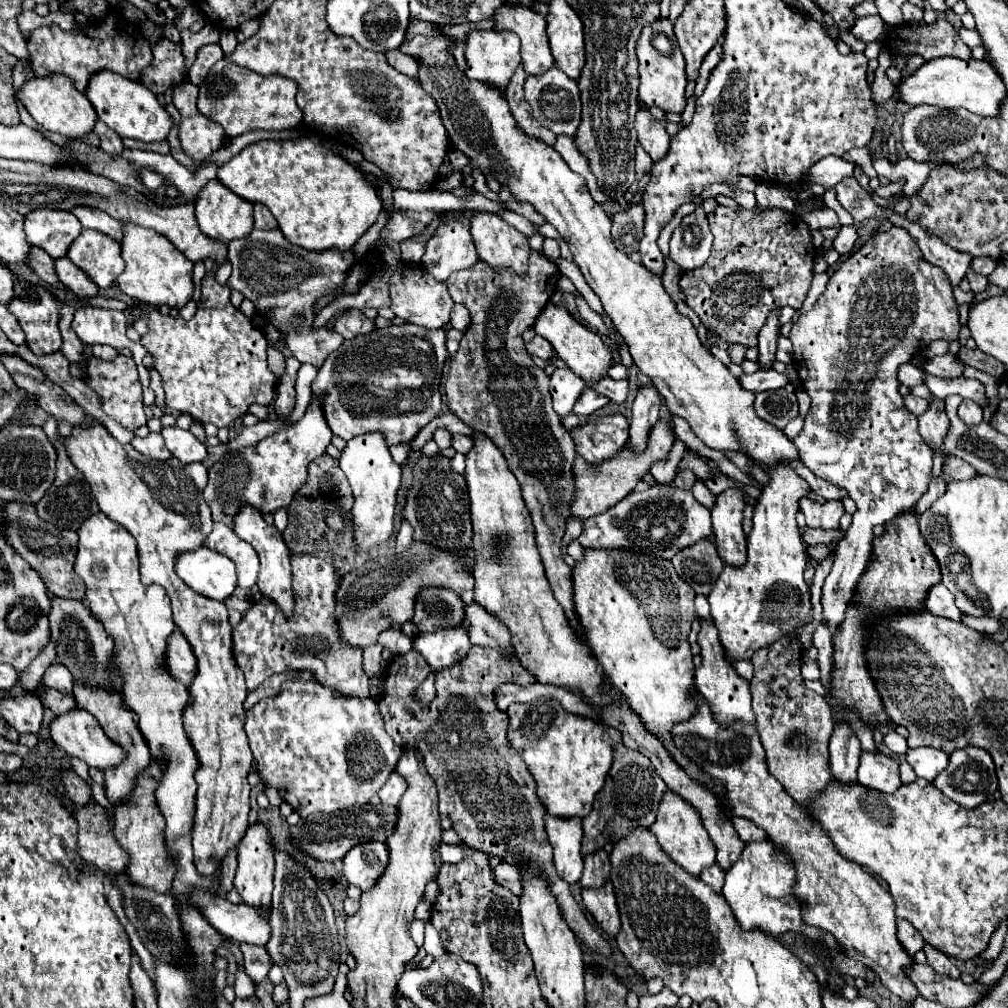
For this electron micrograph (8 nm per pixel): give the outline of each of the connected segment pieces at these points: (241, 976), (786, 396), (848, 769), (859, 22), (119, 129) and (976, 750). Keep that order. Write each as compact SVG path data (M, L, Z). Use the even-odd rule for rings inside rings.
M238 969L236 971L236 983L234 983L234 991L236 991L236 997L240 999L250 999L254 995L254 983L252 979L244 973L244 969Z
M774 389L768 393L758 393L754 401L754 411L760 419L770 425L784 429L798 415L796 395L786 389Z
M838 723L830 737L830 771L844 785L856 785L856 769L862 755L860 741L848 723Z
M874 15L874 17L860 17L860 19L856 19L856 23L850 29L850 33L862 43L870 43L870 41L876 41L878 35L882 35L882 29L884 29L882 17Z
M112 71L94 73L90 77L90 83L88 83L84 95L94 105L98 119L102 119L120 137L130 137L130 139L140 139L140 141L152 143L152 141L164 141L172 129L172 117L156 101L156 95L152 91L148 91L142 83L130 81L118 73L112 73Z
M966 747L966 749L958 749L950 755L950 763L946 767L946 771L942 771L938 775L938 779L932 781L932 785L942 791L948 799L956 801L958 805L966 807L966 809L974 809L980 803L984 803L996 789L998 789L998 781L996 781L996 773L994 773L994 763L992 757L988 755L988 751L982 751L980 747Z

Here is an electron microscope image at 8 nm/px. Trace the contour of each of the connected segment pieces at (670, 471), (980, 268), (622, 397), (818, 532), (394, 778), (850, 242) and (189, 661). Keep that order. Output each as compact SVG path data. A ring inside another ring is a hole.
M676 439L674 445L672 445L672 449L670 449L670 453L666 455L666 459L658 459L656 463L652 463L650 469L652 469L652 475L654 475L654 479L658 483L666 485L666 483L674 481L676 471L678 471L678 463L680 463L684 451L686 451L686 445ZM660 471L662 471L662 477L660 477Z
M974 257L972 259L972 269L982 275L990 275L996 265L998 265L998 259L990 259L990 257Z
M606 377L606 379L600 379L598 385L594 385L592 389L602 393L604 397L608 397L612 403L624 403L628 397L628 381L626 379L614 381L614 379Z
M804 527L800 529L800 535L802 535L802 541L808 543L808 545L818 545L818 543L830 543L834 539L842 539L844 533L834 529L834 531L824 531L824 529L810 529L810 527Z
M394 771L388 779L388 783L378 791L378 797L382 801L382 805L388 805L388 807L396 807L402 793L406 791L406 781Z
M840 227L838 237L834 239L834 249L836 249L840 255L846 255L846 253L852 251L856 239L858 239L858 233L856 233L854 227Z
M178 629L168 639L166 663L168 663L170 673L184 685L190 685L198 671L194 651L190 651L190 643L186 643L186 637L182 637L182 633Z

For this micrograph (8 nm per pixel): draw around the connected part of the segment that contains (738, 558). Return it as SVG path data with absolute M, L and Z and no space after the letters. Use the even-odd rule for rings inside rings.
M726 489L716 495L712 507L712 525L714 525L714 545L724 563L742 567L746 563L746 535L742 531L744 519L744 491Z

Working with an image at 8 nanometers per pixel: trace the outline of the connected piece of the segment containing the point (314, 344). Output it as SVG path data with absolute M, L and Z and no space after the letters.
M254 229L250 235L226 243L226 247L228 259L234 265L228 285L250 299L260 315L270 317L270 323L282 333L284 345L300 363L322 367L324 359L344 341L344 337L328 327L312 327L316 303L320 297L336 293L340 287L344 287L350 269L358 263L354 249L320 253L306 251L288 243L278 229Z

